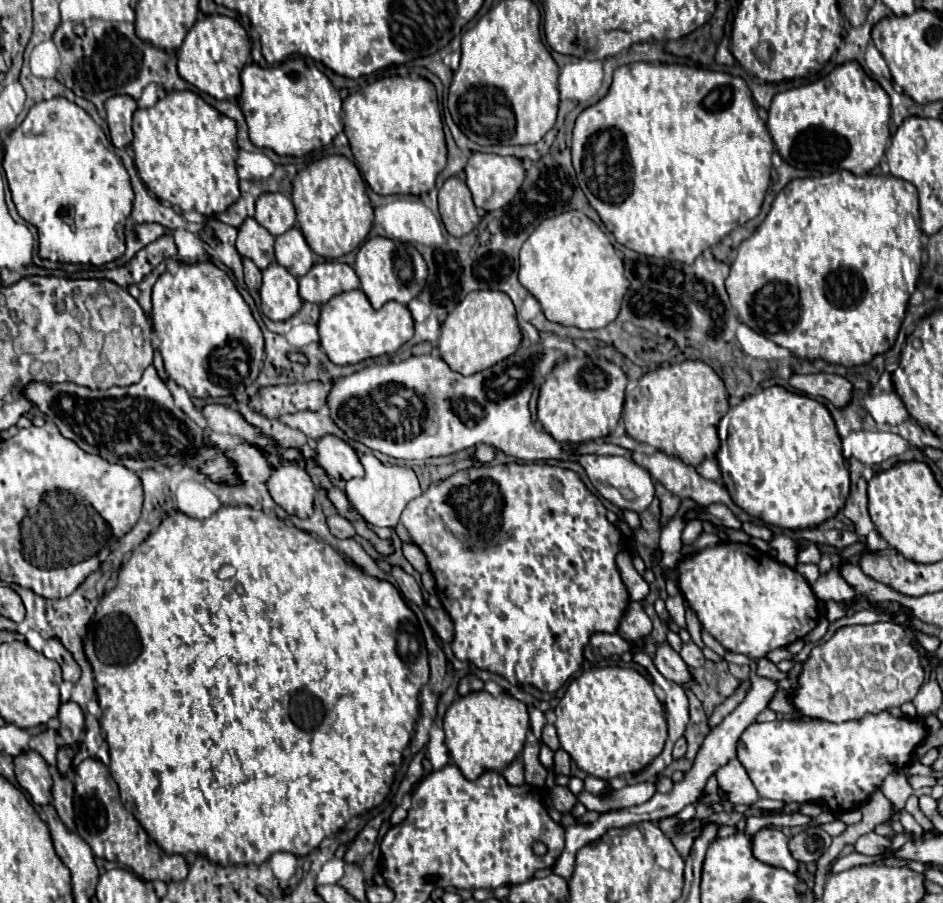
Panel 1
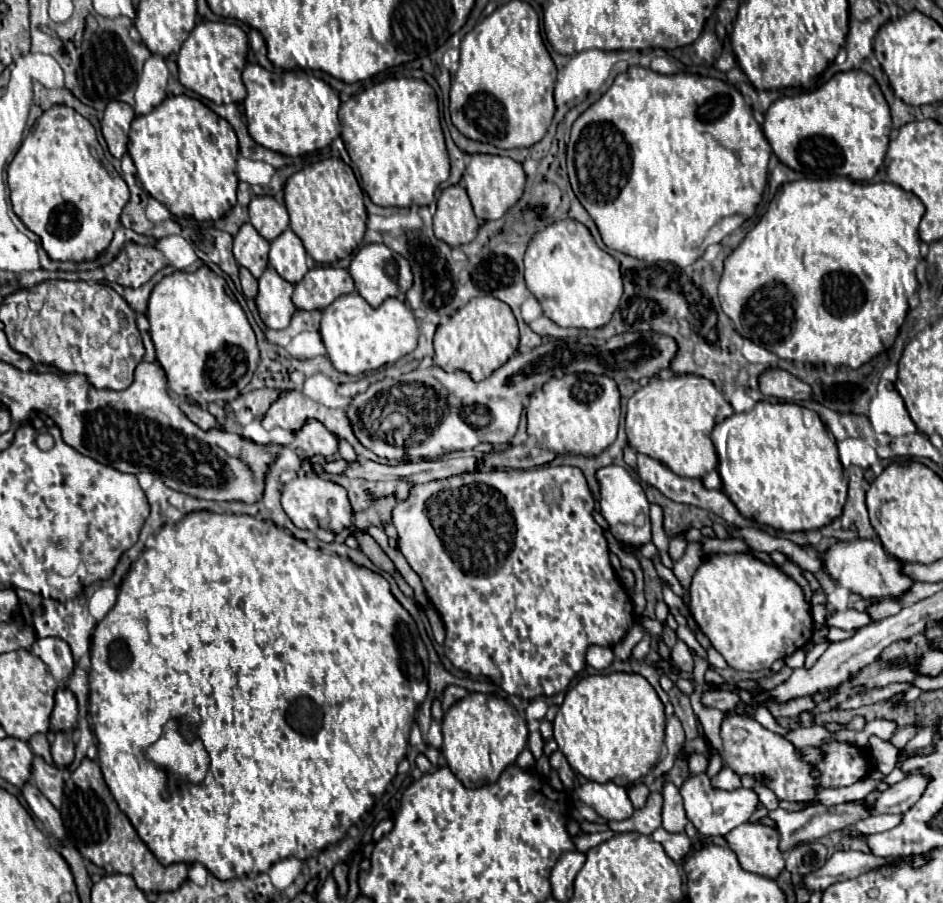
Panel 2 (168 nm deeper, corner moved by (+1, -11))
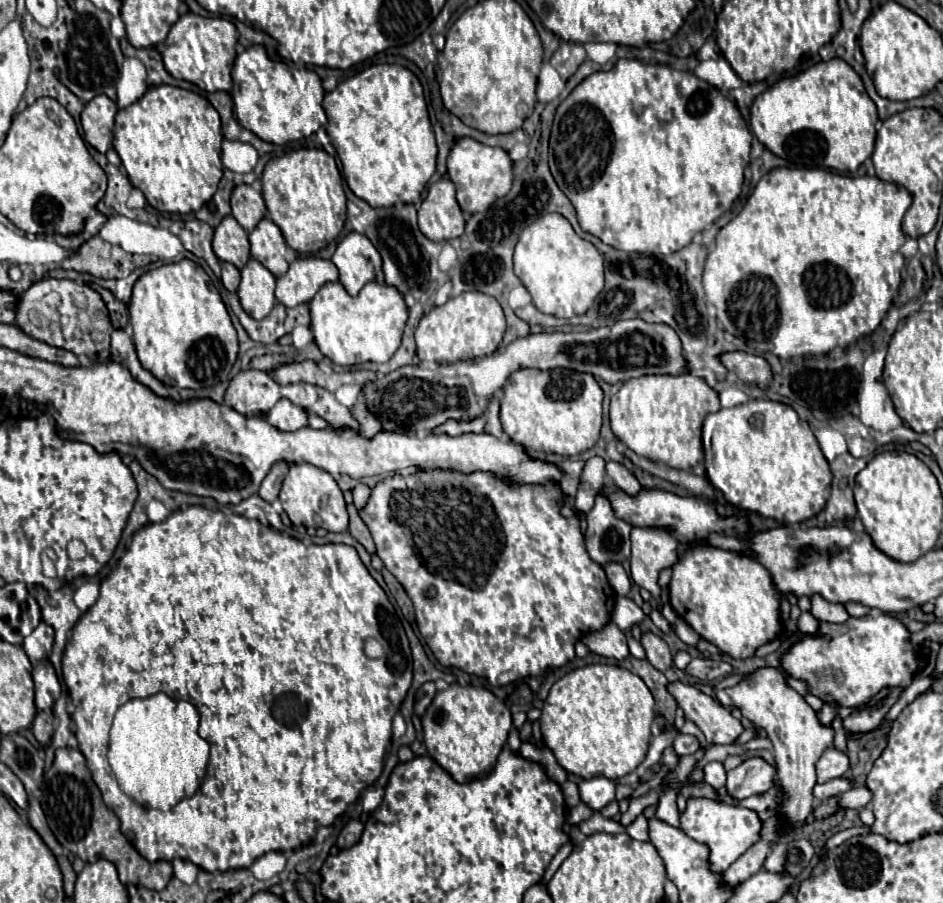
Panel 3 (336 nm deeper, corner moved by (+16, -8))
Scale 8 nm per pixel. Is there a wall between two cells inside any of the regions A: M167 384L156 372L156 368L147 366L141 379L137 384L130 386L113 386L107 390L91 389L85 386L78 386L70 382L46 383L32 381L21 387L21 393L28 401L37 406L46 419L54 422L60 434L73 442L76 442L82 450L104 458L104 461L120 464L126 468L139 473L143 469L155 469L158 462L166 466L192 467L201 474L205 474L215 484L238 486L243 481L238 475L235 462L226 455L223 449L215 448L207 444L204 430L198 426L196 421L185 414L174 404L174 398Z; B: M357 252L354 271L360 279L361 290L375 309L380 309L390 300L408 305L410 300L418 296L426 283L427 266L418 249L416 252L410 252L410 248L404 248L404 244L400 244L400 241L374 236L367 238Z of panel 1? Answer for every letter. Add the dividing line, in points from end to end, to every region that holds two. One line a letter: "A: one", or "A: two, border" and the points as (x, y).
A: one
B: one

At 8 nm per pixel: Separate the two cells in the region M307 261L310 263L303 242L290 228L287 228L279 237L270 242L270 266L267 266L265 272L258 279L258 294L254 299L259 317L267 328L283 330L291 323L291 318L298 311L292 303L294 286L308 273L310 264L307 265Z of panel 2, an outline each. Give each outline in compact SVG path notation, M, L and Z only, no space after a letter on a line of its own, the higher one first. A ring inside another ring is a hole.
M287 228L270 242L269 263L275 271L294 286L308 273L310 264L303 242L294 231Z
M267 266L258 279L256 307L261 321L269 329L283 330L298 309L292 303L294 285L285 281L273 266Z

